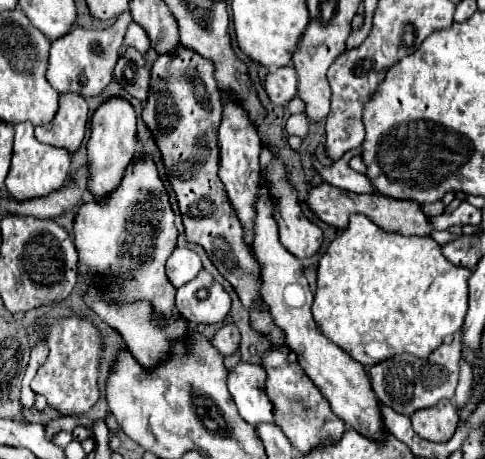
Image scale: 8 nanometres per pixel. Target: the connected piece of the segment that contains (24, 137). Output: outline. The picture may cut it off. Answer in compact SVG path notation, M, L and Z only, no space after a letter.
M18 124L16 136L14 136L14 154L10 172L6 176L6 190L10 196L18 202L48 196L54 190L60 190L68 178L70 168L70 154L64 148L54 148L48 144L40 144L34 138L34 126L32 124Z

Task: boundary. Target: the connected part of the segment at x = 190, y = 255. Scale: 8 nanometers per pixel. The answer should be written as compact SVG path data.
M176 248L166 262L166 278L170 284L180 288L182 284L190 282L202 270L202 262L196 252L188 248Z

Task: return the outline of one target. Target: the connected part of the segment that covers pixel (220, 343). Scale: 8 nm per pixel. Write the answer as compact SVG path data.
M226 324L224 328L220 328L212 340L214 348L222 354L222 356L228 356L228 354L234 354L240 346L240 332L234 324Z

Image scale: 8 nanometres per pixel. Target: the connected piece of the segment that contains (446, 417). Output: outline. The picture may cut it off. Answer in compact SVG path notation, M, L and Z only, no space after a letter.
M440 400L438 404L418 410L410 416L414 432L430 442L448 442L458 426L458 414L450 400Z

